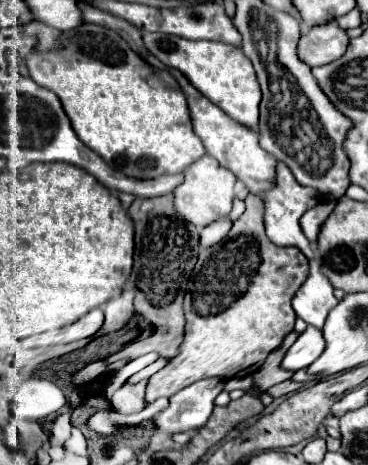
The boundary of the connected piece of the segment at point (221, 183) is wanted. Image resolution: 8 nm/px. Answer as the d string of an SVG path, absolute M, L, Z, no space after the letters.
M202 156L192 166L186 168L184 182L174 190L176 212L180 212L188 224L194 224L198 228L208 226L210 222L226 216L232 210L234 182L236 182L236 176L232 172L228 172L224 166L220 166L216 162L216 158Z

